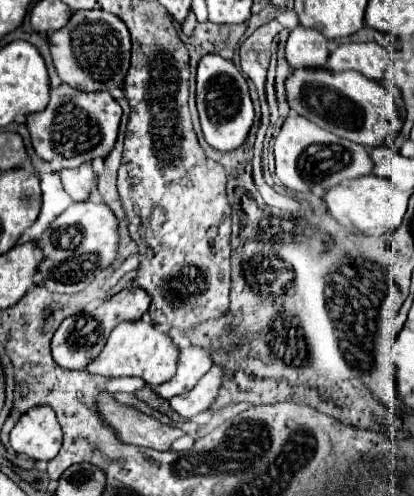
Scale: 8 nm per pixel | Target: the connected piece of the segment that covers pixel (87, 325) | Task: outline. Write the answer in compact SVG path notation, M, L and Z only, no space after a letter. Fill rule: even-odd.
M140 287L136 289L124 289L120 291L116 297L112 297L110 301L106 301L98 311L94 313L80 313L80 315L74 315L74 317L68 317L62 321L62 325L58 327L54 339L52 339L52 357L54 361L64 367L64 369L84 369L106 345L106 339L110 335L110 331L122 323L122 321L136 321L140 319L146 311L148 311L148 305L150 305L150 299L148 299L148 293ZM132 301L136 305L136 311L130 311L132 309Z

